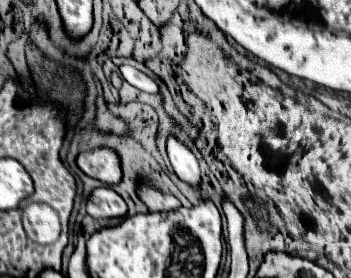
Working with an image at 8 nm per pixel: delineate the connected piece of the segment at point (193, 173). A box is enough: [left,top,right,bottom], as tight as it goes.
[168,137,200,189]

